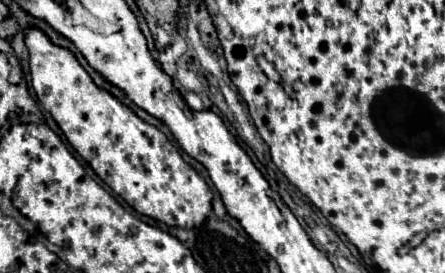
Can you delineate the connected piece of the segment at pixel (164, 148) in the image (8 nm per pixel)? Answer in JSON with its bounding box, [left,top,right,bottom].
[23,28,213,226]

